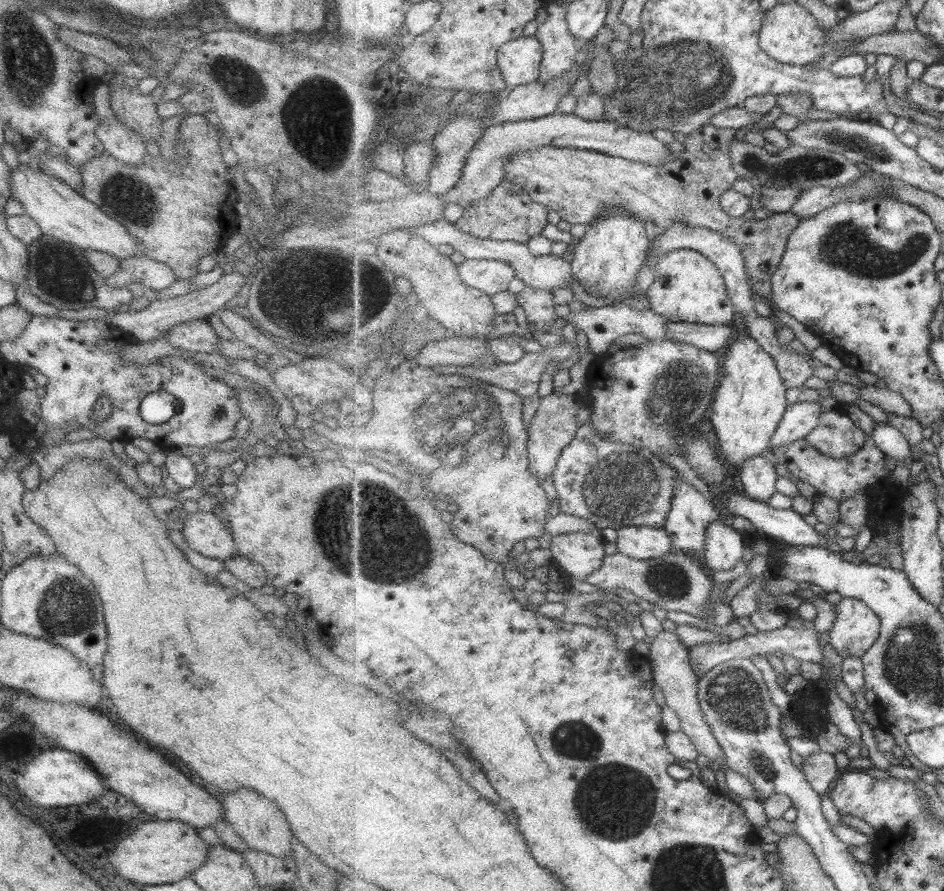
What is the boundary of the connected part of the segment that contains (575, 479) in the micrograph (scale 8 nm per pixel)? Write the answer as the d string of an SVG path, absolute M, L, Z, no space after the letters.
M589 421L579 427L575 439L563 449L559 456L557 470L552 476L561 512L586 518L599 530L610 528L615 531L633 525L666 528L677 478L679 478L679 473L659 459L659 456L653 455L648 448L611 442L599 435L599 431Z

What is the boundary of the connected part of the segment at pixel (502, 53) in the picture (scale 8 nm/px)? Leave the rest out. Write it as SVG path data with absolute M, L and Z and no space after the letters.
M521 36L499 50L499 67L509 89L535 82L544 58L543 43L536 37Z

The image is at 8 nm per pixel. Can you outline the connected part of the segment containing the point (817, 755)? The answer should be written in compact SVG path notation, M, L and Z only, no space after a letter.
M819 749L803 758L802 770L811 786L823 797L829 794L834 782L839 778L839 766L835 756Z

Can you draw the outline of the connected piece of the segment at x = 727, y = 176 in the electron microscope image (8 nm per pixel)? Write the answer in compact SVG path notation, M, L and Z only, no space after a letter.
M707 123L704 127L687 135L686 140L683 143L685 150L674 153L676 158L662 164L661 166L649 166L643 162L635 162L634 160L627 160L626 158L616 157L615 155L601 154L599 151L583 150L575 147L538 146L537 148L517 153L514 157L511 157L510 161L507 161L506 164L505 177L511 182L521 186L521 188L523 188L523 190L531 196L535 203L542 203L548 209L552 209L560 215L562 220L569 222L571 225L583 224L588 227L593 221L598 220L599 217L602 217L603 213L607 213L607 210L617 210L617 208L621 208L621 210L627 210L627 212L633 213L635 216L645 219L646 221L652 220L656 224L656 230L659 234L666 233L666 230L670 229L675 223L685 223L694 227L708 228L709 230L723 233L724 235L727 235L736 245L739 245L743 249L743 254L746 260L747 274L752 278L750 282L753 286L753 291L756 291L759 296L770 302L773 294L773 276L775 271L779 268L782 258L788 249L789 239L792 237L795 230L797 230L797 227L805 219L802 219L799 215L796 215L790 211L787 213L777 213L763 220L752 219L749 221L745 220L745 217L733 218L730 214L727 214L726 211L723 211L722 196L728 190L731 190L733 188L733 184L740 179L740 176L734 167L734 160L732 159L732 144L736 141L735 136L737 136L737 129L723 128Z

